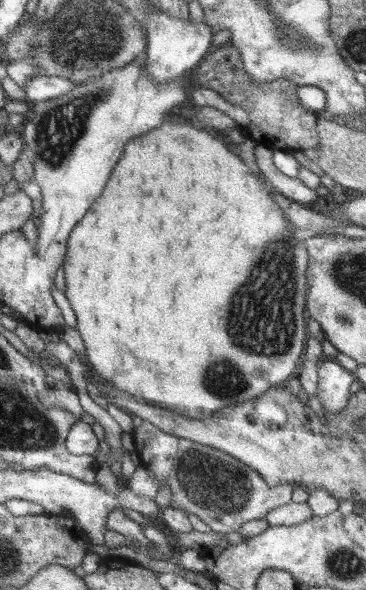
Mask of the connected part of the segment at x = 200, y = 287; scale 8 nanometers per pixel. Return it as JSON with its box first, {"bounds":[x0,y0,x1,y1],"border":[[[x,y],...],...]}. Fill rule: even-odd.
{"bounds":[61,120,309,420],"border":[[[166,120],[165,123],[160,124],[158,128],[154,128],[154,131],[146,132],[128,141],[126,143],[125,153],[121,156],[122,161],[118,163],[118,169],[114,169],[114,177],[110,177],[110,185],[106,185],[106,191],[101,193],[101,196],[98,197],[96,203],[89,208],[89,211],[85,214],[81,222],[73,228],[69,237],[69,251],[66,253],[65,264],[61,272],[61,276],[64,276],[66,280],[66,291],[64,291],[64,293],[71,308],[76,314],[76,329],[80,332],[83,339],[86,348],[85,357],[88,360],[90,369],[96,369],[96,372],[98,372],[104,380],[110,382],[110,384],[114,384],[118,390],[126,391],[126,393],[130,393],[130,395],[137,397],[138,400],[144,400],[150,405],[174,411],[175,413],[186,415],[187,417],[197,420],[213,417],[216,412],[220,411],[222,408],[228,407],[228,405],[240,404],[252,398],[263,397],[263,393],[268,392],[270,388],[285,386],[287,383],[286,379],[291,379],[296,375],[296,369],[300,367],[300,361],[303,361],[302,353],[304,353],[304,343],[306,343],[306,337],[308,337],[308,333],[306,333],[306,323],[304,323],[304,309],[306,309],[304,299],[306,299],[306,287],[309,287],[309,280],[306,281],[306,267],[308,267],[308,261],[306,261],[306,259],[302,259],[302,263],[300,263],[300,261],[286,263],[288,267],[292,267],[292,275],[290,275],[292,279],[288,279],[288,291],[270,293],[270,291],[266,289],[268,285],[250,289],[252,277],[254,277],[254,273],[256,273],[256,265],[262,263],[262,257],[268,257],[266,253],[268,253],[272,247],[278,247],[278,249],[276,249],[278,253],[280,253],[280,247],[282,247],[282,249],[284,249],[284,257],[282,257],[282,259],[288,259],[288,255],[286,255],[288,243],[284,243],[284,241],[286,241],[286,239],[296,239],[296,237],[294,237],[295,227],[292,227],[290,219],[285,216],[285,211],[282,210],[281,206],[273,200],[272,195],[274,191],[271,187],[271,183],[268,181],[264,183],[262,179],[258,179],[258,175],[250,173],[250,169],[244,165],[244,159],[238,155],[234,155],[234,153],[226,147],[226,143],[224,143],[222,136],[223,134],[219,131],[205,129],[203,126],[193,124],[193,122],[186,120],[182,122],[170,122],[170,120]],[[264,297],[270,299],[270,301],[268,301],[268,307],[266,307],[266,303],[264,303]]]}

